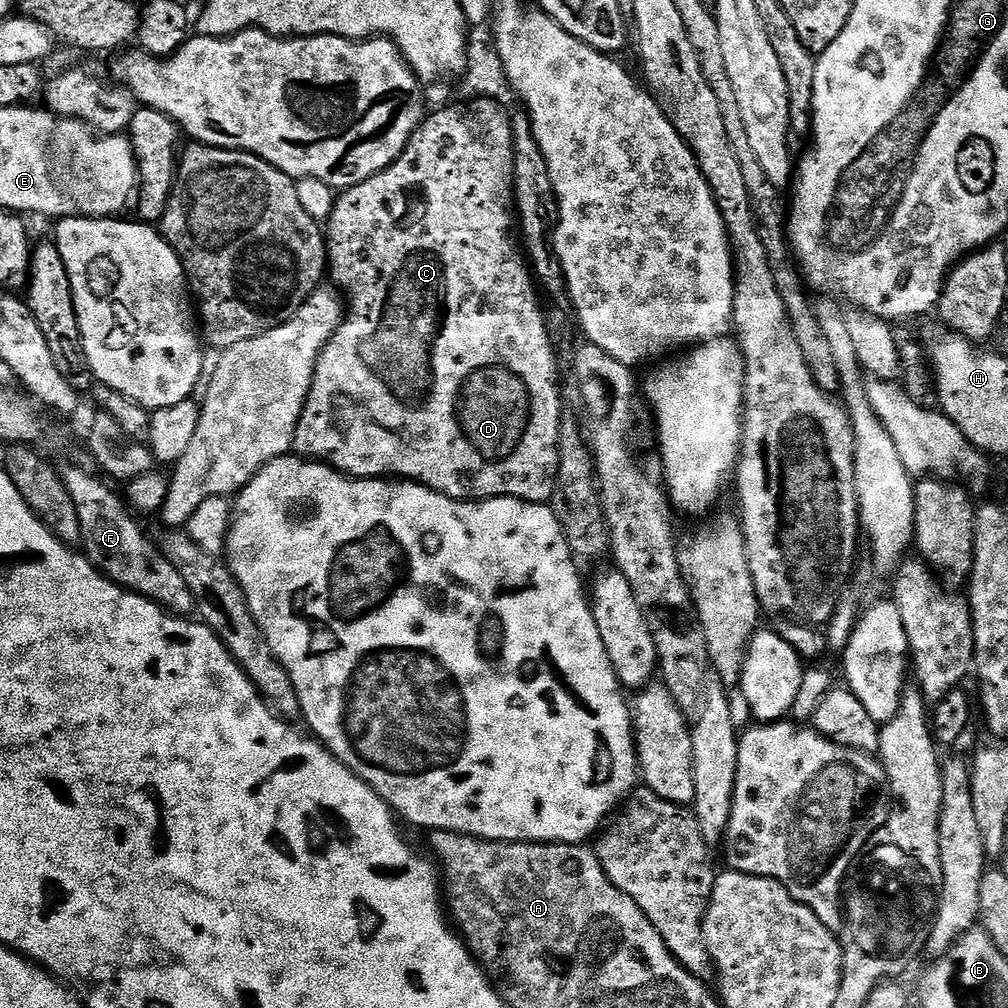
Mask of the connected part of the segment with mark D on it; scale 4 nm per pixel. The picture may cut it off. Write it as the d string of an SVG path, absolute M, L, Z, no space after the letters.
M468 374L460 380L458 388L456 388L456 394L454 394L454 402L456 402L456 396L460 396L458 404L460 408L458 410L466 410L466 412L458 412L458 418L464 418L464 420L454 420L460 436L464 438L464 442L468 442L468 446L488 464L488 466L506 466L510 464L510 460L516 456L516 452L522 448L522 442L528 434L528 430L532 428L532 420L534 420L534 396L532 396L532 390L526 382L526 378L520 378L524 380L526 388L514 388L514 386L520 386L520 380L518 380L518 374L512 374L508 378L508 384L512 382L512 388L498 388L496 392L488 386L482 392L472 394L470 390L466 388L474 388L476 384L468 384L466 382Z

